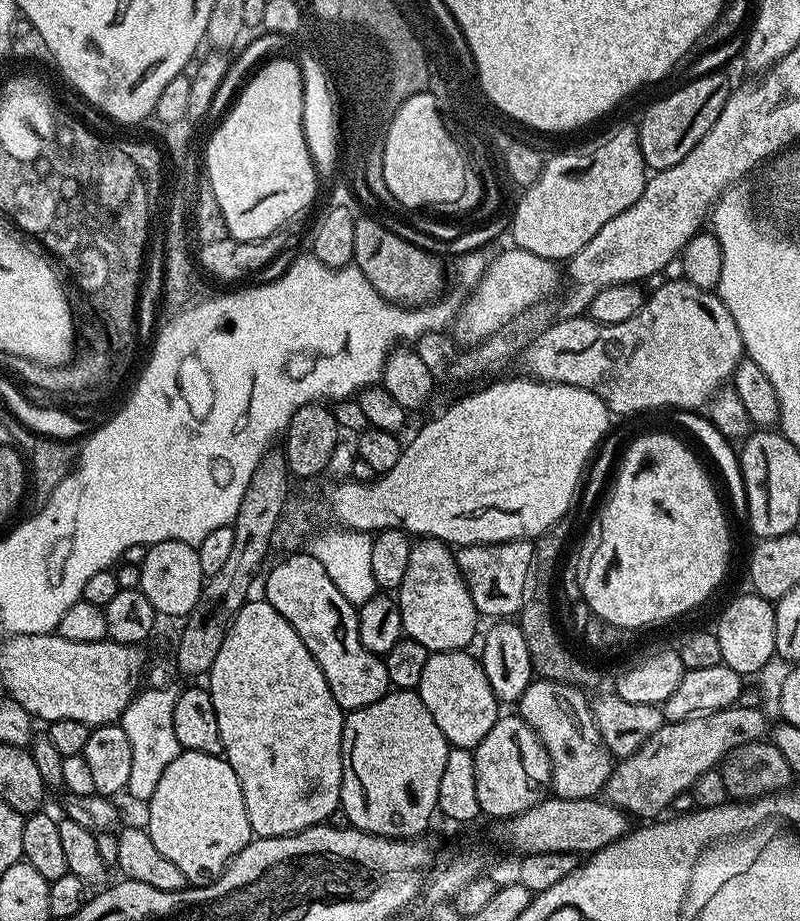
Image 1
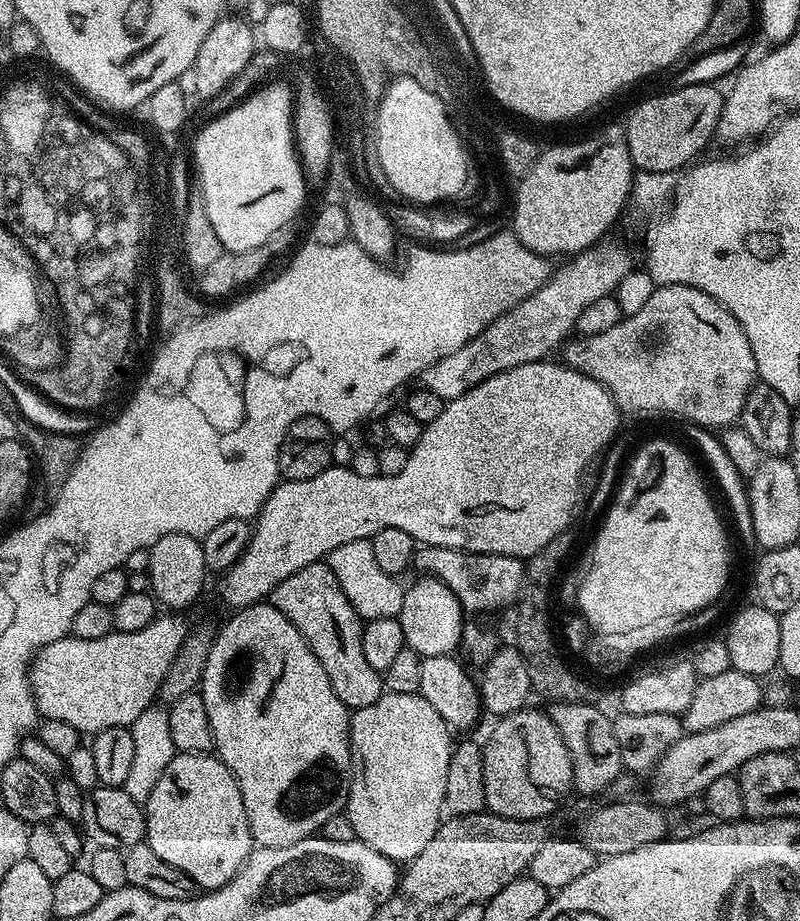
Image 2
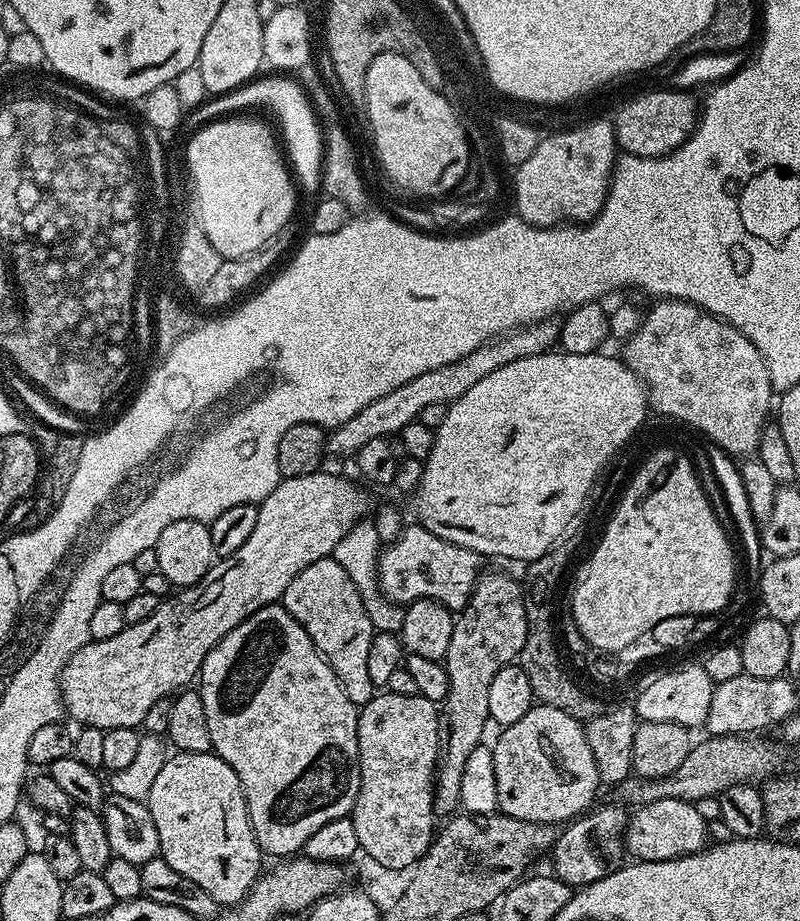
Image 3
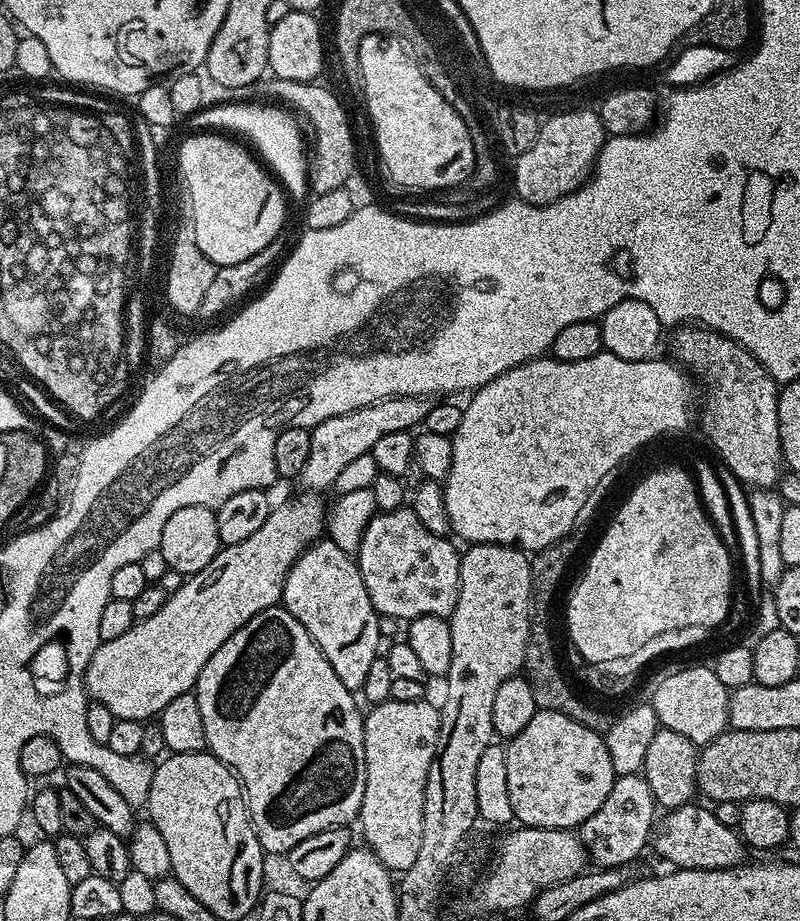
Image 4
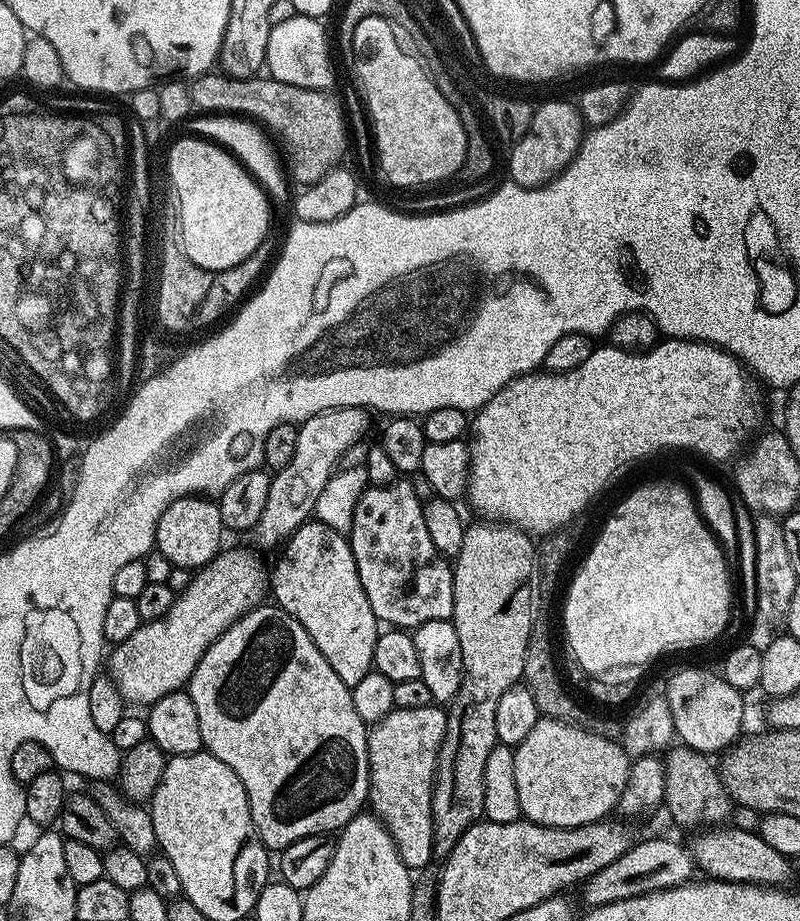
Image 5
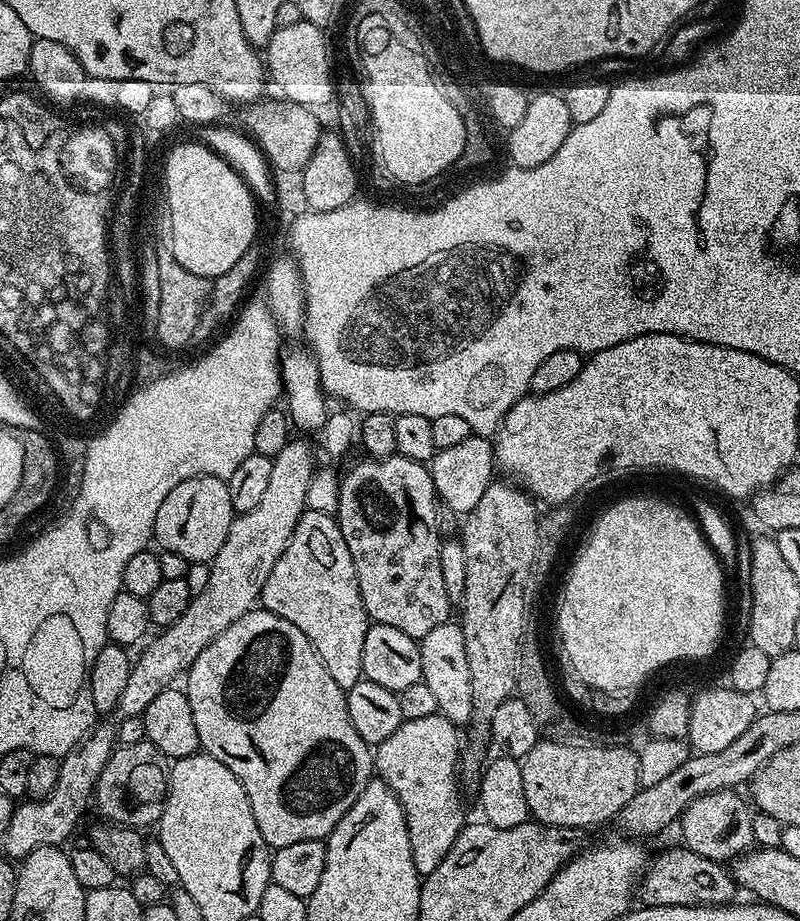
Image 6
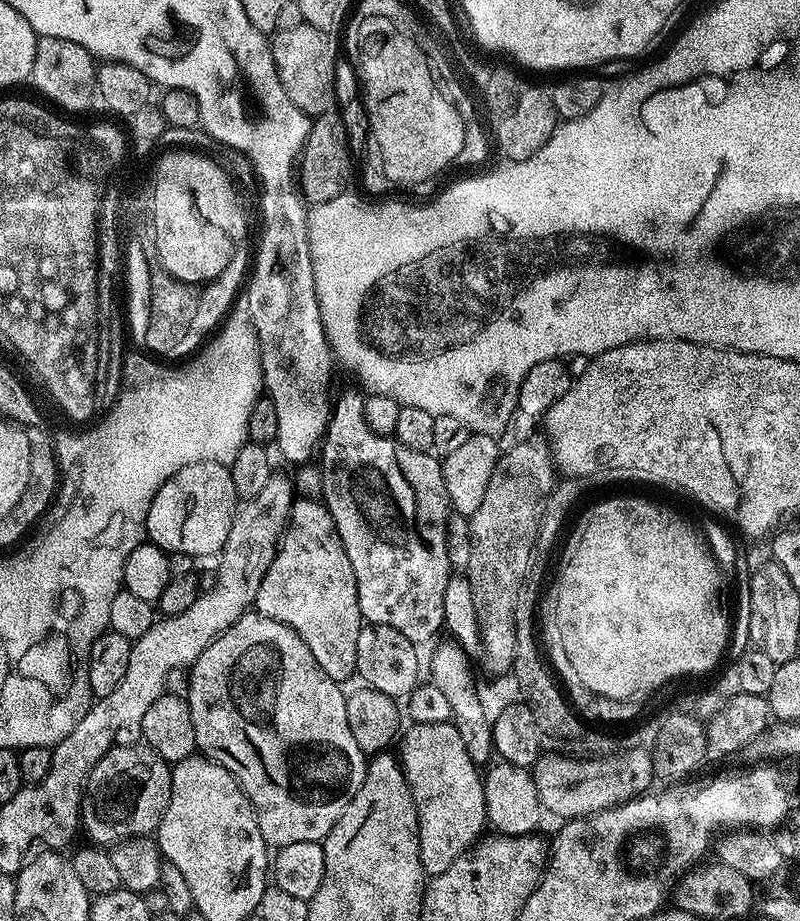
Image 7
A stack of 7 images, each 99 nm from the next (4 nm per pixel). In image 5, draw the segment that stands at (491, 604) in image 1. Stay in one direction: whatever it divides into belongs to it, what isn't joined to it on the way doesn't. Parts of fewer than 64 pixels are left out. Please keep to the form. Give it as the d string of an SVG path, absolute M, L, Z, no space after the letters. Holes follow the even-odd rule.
M400 478L395 484L365 488L358 498L350 533L358 578L362 582L362 590L366 590L366 598L370 598L370 610L374 610L381 625L396 630L415 630L426 622L451 620L454 606L453 565L440 555L434 542L430 542L424 521L424 504L407 482L407 479Z

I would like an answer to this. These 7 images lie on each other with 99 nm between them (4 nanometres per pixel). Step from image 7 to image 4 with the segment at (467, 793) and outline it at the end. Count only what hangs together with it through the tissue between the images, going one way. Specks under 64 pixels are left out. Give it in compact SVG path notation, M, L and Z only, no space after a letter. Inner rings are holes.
M389 698L380 704L371 705L364 717L366 790L362 794L358 825L364 831L363 843L393 874L403 874L410 866L414 866L414 858L418 858L418 846L422 846L426 778L430 774L430 762L434 758L440 737L440 710L430 700L425 698L418 702L398 702Z

